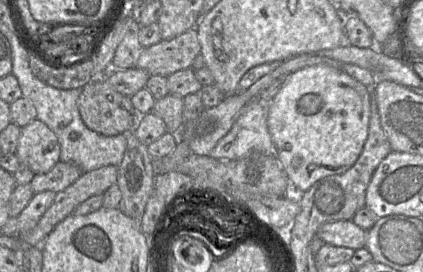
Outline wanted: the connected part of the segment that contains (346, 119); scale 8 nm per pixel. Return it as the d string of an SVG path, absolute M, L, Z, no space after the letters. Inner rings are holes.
M308 66L289 75L269 103L267 127L278 158L291 184L291 192L302 194L317 181L343 174L358 160L368 137L370 89L342 69Z

